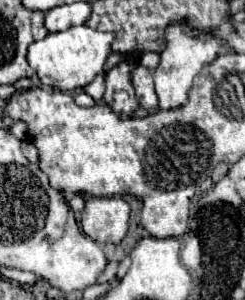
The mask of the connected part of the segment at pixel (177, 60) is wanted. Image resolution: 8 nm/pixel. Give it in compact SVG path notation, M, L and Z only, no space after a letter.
M173 24L165 32L167 48L161 52L161 62L153 72L155 78L155 92L159 96L159 110L177 110L187 104L189 90L193 86L193 78L199 74L203 64L215 60L217 54L225 54L227 50L221 46L221 40L193 30L189 24Z

